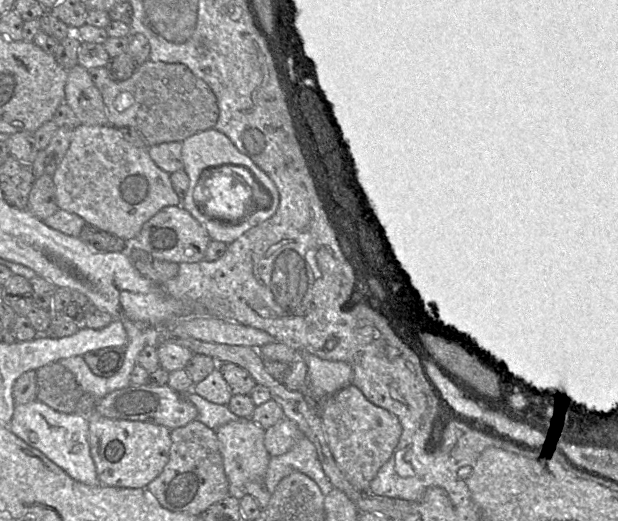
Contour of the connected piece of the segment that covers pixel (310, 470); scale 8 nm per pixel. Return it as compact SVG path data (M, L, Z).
M305 436L301 437L287 453L270 457L264 476L270 495L274 493L282 479L294 472L302 473L312 479L324 497L333 489L323 472L315 446Z

